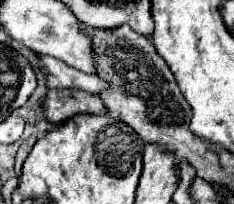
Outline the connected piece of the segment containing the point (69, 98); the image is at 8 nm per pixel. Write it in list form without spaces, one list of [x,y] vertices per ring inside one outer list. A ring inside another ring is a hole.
[[[49,89],[47,103],[43,103],[45,117],[61,125],[79,113],[105,115],[107,109],[99,95],[87,95],[85,91],[67,91],[67,89]]]

